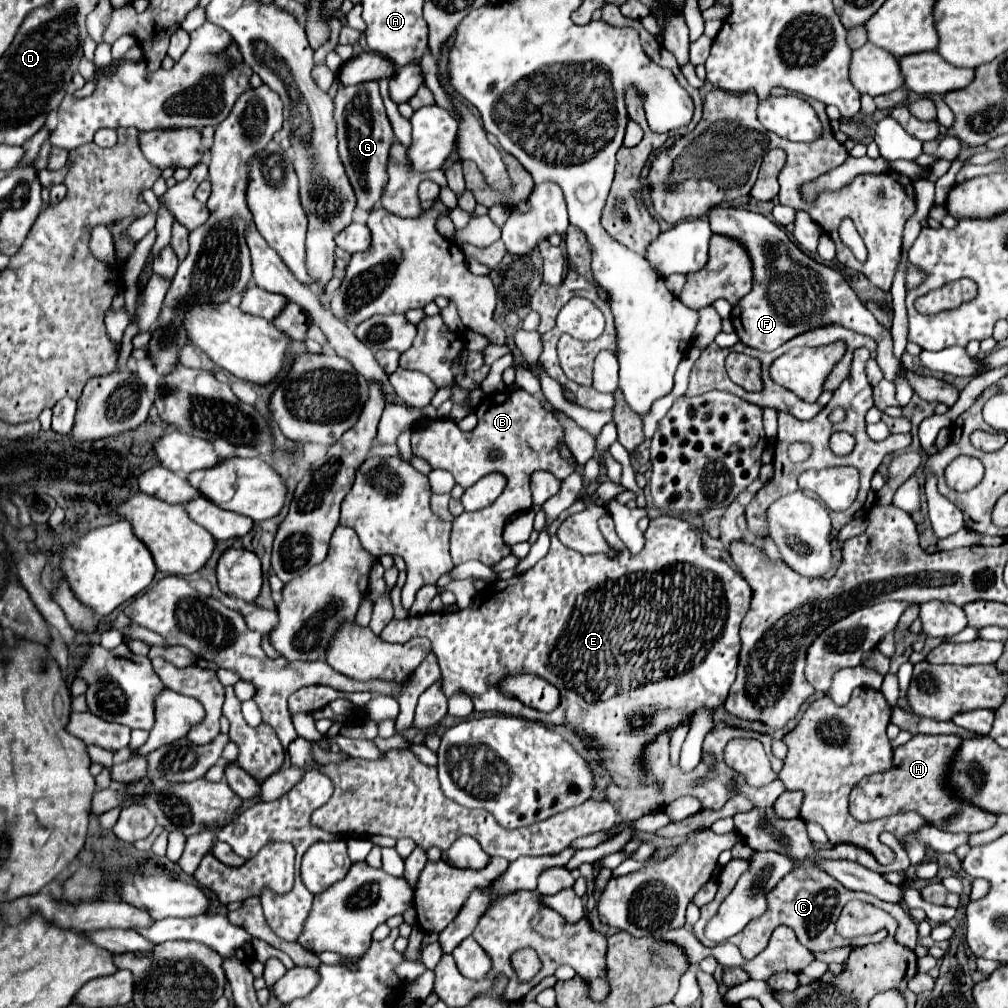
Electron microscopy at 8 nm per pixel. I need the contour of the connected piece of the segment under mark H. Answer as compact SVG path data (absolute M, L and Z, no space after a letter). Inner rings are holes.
M913 735L905 745L899 745L893 755L893 769L889 773L871 775L863 779L849 797L849 811L857 821L873 821L899 811L917 811L921 817L943 831L977 833L995 825L997 817L985 813L969 803L955 801L945 791L945 765L953 757L961 737L957 735Z

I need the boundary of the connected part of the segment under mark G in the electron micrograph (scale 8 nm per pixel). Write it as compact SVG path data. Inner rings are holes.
M375 81L345 85L339 83L335 103L335 121L337 121L337 141L339 141L339 157L345 165L345 173L353 185L357 207L363 211L373 211L379 205L381 193L385 191L385 181L389 179L385 173L385 165L389 161L389 145L393 145L395 135L391 123L385 115L385 107L379 95L379 85Z

